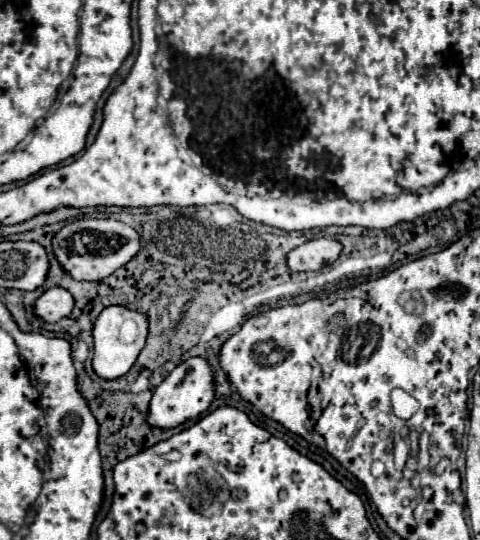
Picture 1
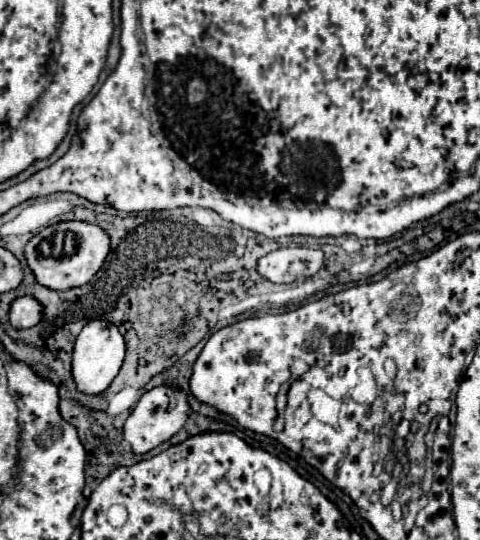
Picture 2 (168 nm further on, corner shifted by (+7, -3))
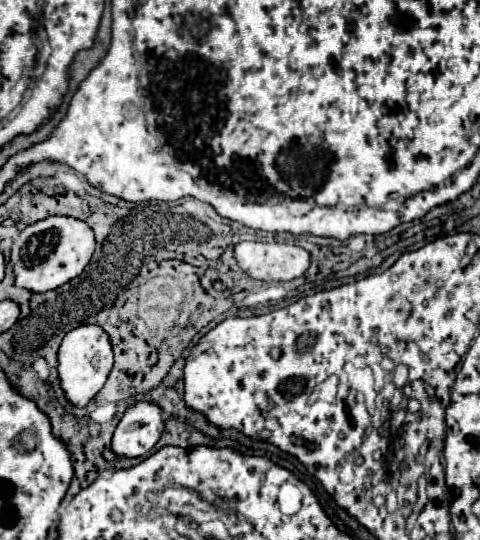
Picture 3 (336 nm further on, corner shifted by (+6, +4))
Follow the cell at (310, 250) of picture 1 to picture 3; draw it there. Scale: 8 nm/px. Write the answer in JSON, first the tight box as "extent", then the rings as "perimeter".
{"extent":[234,242,310,280],"perimeter":[[[240,242],[234,258],[256,280],[294,280],[310,268],[310,252],[280,242]]]}

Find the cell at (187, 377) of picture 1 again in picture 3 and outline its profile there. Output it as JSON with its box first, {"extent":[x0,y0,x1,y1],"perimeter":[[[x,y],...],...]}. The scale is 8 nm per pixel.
{"extent":[112,402,164,456],"perimeter":[[[136,402],[130,406],[120,418],[114,438],[112,450],[118,456],[144,456],[162,436],[164,432],[164,412],[154,402]]]}

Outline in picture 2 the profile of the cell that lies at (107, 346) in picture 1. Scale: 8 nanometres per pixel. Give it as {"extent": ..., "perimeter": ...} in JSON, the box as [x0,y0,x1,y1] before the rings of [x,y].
{"extent":[71,321,125,395],"perimeter":[[[91,321],[83,327],[83,331],[75,339],[73,357],[71,357],[71,373],[77,385],[77,391],[87,395],[103,393],[115,375],[121,369],[125,357],[125,339],[121,337],[119,329],[107,321]]]}

